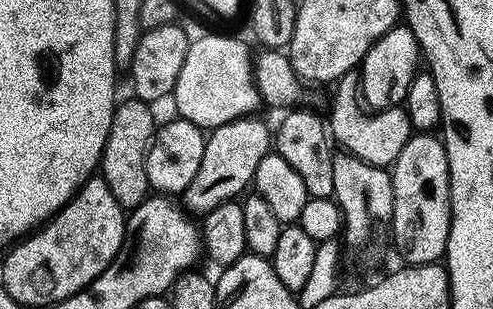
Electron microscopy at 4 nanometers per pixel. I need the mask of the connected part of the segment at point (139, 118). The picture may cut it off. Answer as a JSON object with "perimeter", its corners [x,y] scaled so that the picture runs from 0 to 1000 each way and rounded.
{"perimeter":[[[264,324],[233,359],[229,414],[217,456],[205,528],[205,573],[221,595],[221,621],[237,641],[252,683],[272,686],[308,625],[298,566],[298,495],[318,430],[318,392],[306,372],[308,346],[296,330]]]}

